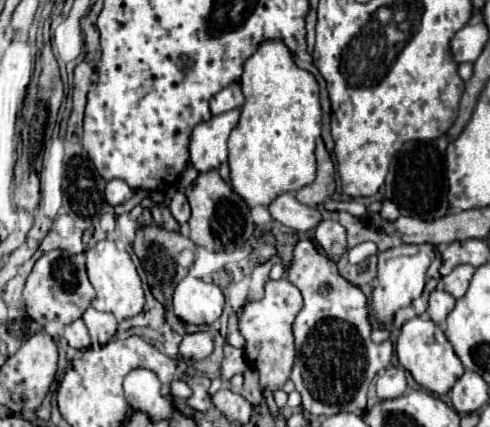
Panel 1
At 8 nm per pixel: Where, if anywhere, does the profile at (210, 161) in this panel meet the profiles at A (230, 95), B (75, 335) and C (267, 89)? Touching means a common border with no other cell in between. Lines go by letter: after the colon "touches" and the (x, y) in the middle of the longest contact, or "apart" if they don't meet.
A: touches (226, 111)
B: apart
C: touches (229, 136)

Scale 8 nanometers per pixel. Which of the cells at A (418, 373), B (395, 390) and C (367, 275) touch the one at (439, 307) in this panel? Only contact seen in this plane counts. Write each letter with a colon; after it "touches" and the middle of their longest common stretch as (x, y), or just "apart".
A: touches (434, 321)
B: apart
C: apart

